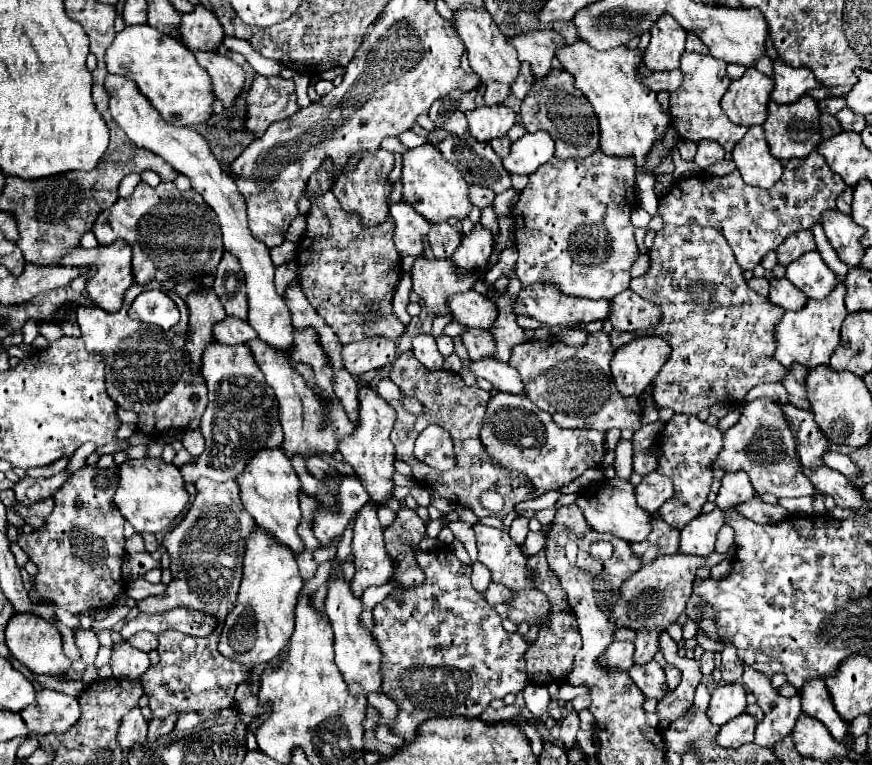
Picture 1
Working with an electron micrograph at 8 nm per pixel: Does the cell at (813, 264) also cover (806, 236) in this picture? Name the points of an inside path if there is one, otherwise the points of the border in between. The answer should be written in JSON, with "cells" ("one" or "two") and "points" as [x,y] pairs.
{"cells":"two","points":[[786,268],[787,265],[789,265],[789,263],[792,263],[795,259],[798,259],[801,255],[804,255],[806,252],[814,251],[817,249]]}

